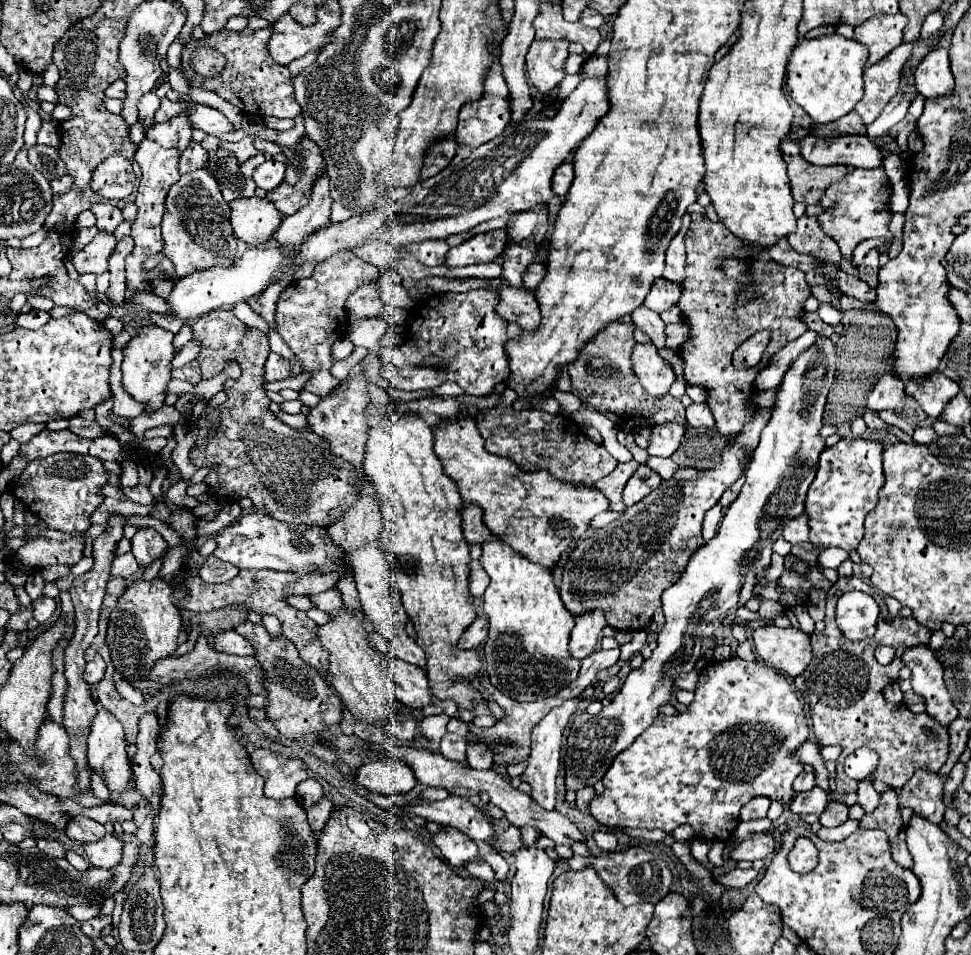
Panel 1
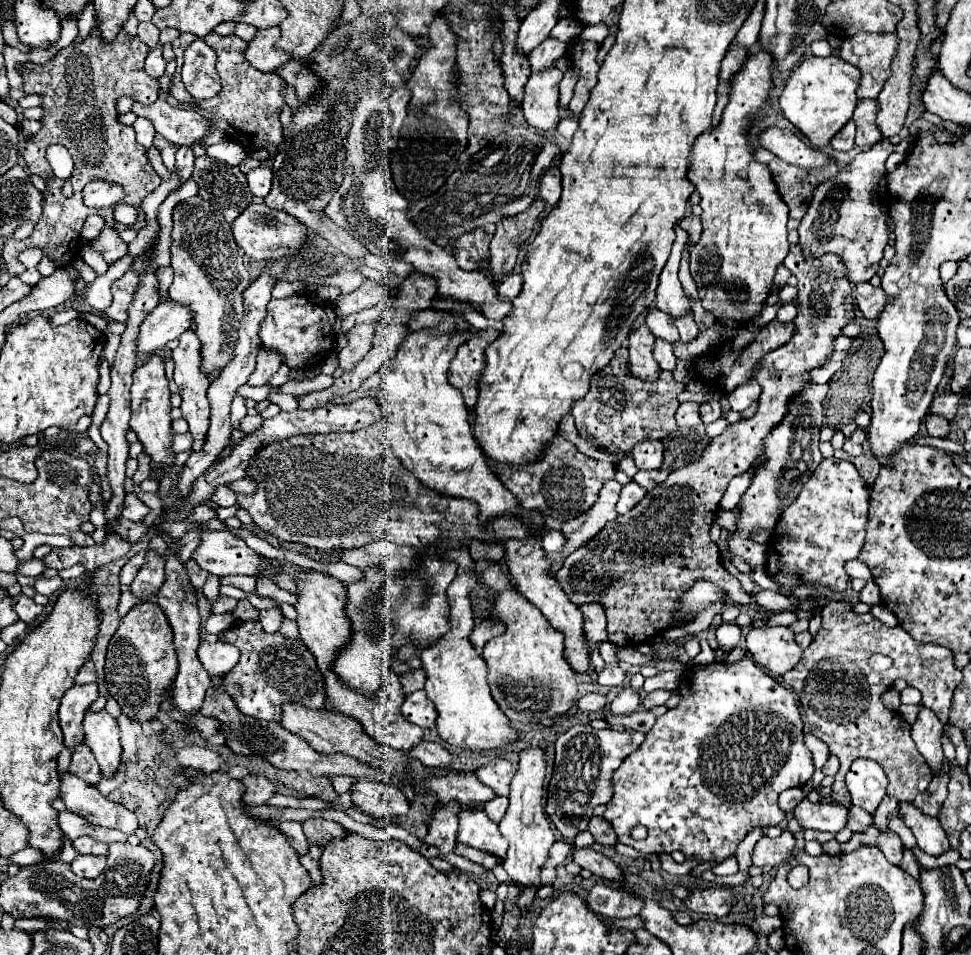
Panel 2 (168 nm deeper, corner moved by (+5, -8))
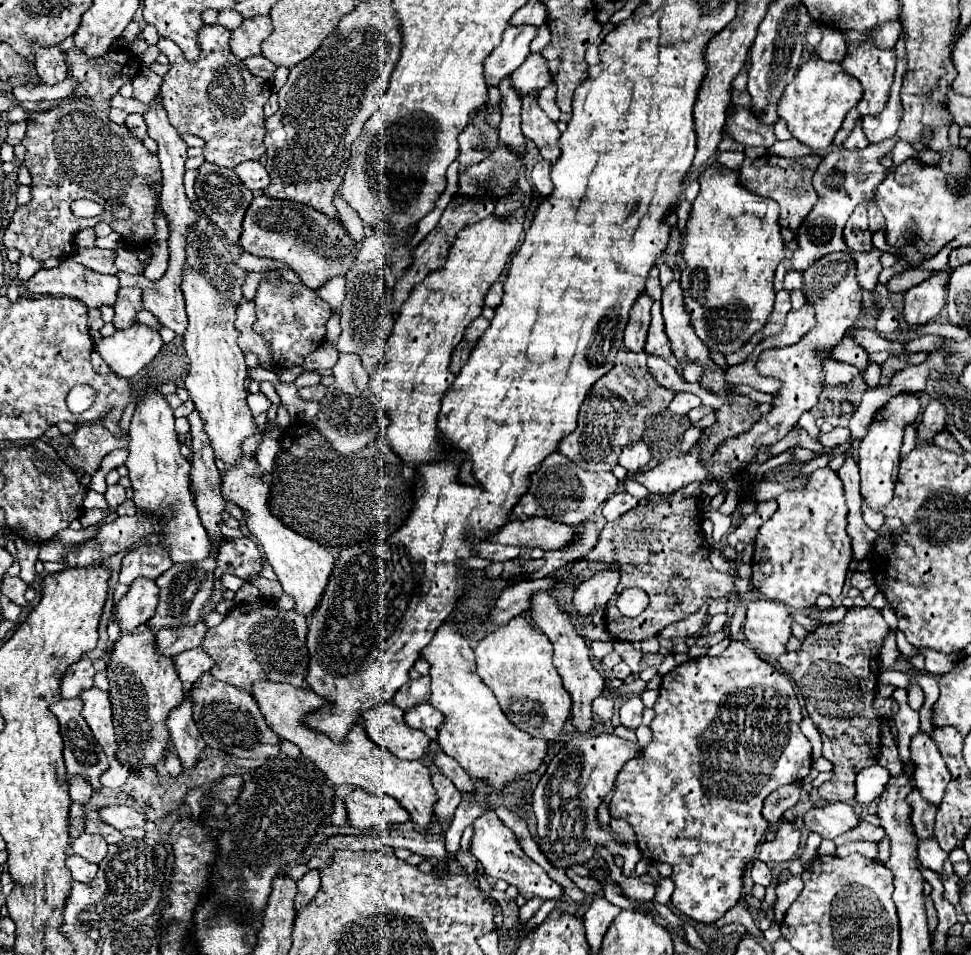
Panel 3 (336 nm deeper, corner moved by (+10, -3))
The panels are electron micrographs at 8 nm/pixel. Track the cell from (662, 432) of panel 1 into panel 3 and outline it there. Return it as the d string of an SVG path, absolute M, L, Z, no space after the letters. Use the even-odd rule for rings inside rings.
M635 442L635 444L629 444L623 448L621 458L617 462L619 462L619 466L623 466L629 472L641 472L647 466L649 458L651 458L651 452L649 452L647 444Z

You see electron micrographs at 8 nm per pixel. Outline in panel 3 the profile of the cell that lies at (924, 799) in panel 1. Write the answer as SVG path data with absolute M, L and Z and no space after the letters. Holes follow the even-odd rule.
M921 840L919 842L919 862L933 870L937 876L953 876L953 866L949 862L949 854L939 848L937 840Z

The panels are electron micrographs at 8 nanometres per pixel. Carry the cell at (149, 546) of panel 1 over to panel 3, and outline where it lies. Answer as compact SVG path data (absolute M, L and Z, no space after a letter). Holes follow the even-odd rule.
M137 578L129 592L115 604L113 618L117 620L123 634L133 632L137 626L145 624L157 608L159 588L149 578Z

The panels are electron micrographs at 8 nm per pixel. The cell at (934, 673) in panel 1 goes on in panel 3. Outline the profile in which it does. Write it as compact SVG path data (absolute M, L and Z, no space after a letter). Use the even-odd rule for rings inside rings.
M919 732L911 740L911 758L915 760L917 790L929 804L939 806L943 800L945 786L951 780L949 768L945 766L939 748L933 744L933 740L927 734Z

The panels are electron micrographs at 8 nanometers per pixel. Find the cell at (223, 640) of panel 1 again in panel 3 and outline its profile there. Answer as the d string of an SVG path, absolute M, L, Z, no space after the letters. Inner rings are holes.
M201 648L185 650L173 656L173 662L175 662L177 676L181 678L183 684L193 684L203 672L209 672L213 666L213 658Z

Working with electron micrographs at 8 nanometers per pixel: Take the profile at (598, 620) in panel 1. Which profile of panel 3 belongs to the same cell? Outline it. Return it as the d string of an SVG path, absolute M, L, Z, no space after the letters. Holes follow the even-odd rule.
M607 568L585 580L573 594L573 606L577 608L577 612L589 618L595 608L603 608L615 594L619 576L621 574L617 568Z

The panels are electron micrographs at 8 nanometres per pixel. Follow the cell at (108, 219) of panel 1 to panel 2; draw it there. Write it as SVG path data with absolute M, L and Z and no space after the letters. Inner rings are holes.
M104 225L104 229L100 231L100 235L88 243L94 251L102 253L102 257L108 261L108 263L114 263L116 259L120 259L122 255L128 253L128 245L120 239L118 235L118 229L116 227L110 227L110 225Z

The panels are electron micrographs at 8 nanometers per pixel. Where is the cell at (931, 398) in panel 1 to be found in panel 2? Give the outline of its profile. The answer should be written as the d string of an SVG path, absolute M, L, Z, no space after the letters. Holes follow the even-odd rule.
M930 413L926 417L926 429L932 437L946 437L950 431L950 423L944 417L934 417L934 413Z

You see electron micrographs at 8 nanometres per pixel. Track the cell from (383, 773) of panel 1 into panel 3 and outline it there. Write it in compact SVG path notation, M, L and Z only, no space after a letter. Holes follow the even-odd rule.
M361 788L353 790L345 798L347 818L353 828L359 830L385 830L395 824L405 824L409 814L391 796L373 796Z

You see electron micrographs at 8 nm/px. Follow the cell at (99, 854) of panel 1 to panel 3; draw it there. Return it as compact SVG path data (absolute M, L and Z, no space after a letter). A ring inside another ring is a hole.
M69 856L67 858L67 868L71 872L71 878L75 882L83 882L83 884L89 884L95 874L97 874L97 864L91 864L79 856Z

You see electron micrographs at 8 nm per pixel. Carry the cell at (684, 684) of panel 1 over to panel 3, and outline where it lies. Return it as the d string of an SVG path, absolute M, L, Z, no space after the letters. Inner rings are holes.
M633 696L621 706L619 722L629 730L637 730L641 726L641 714L643 714L643 702L639 696Z

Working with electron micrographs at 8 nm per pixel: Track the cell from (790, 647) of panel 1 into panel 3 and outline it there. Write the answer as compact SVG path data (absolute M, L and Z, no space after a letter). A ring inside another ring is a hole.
M757 598L747 608L743 634L763 658L777 660L791 638L791 622L791 614L781 602Z

